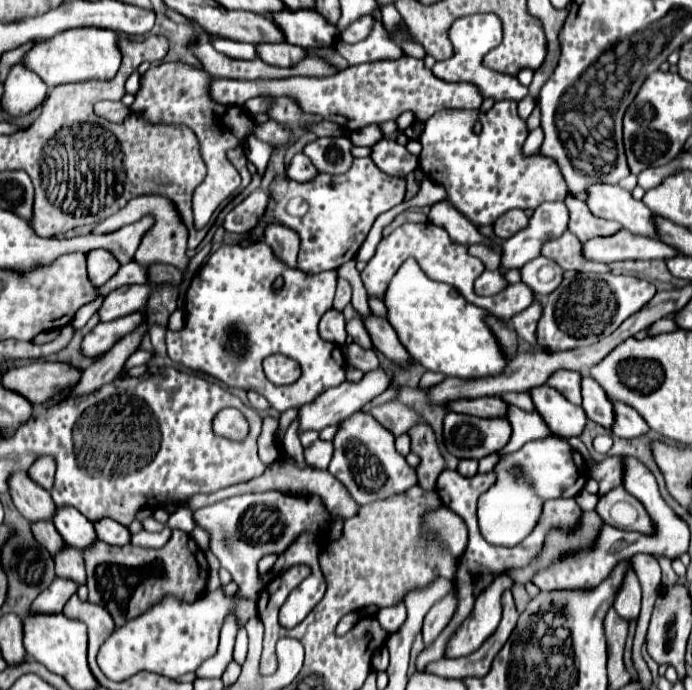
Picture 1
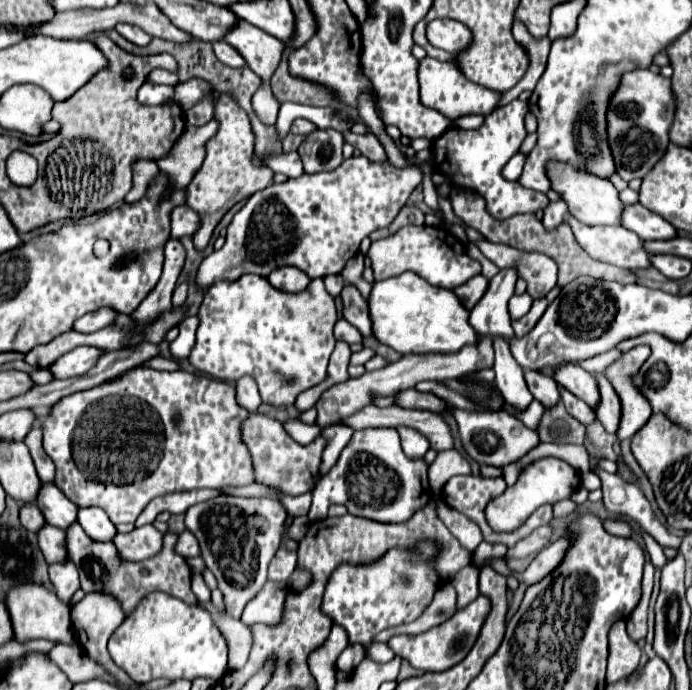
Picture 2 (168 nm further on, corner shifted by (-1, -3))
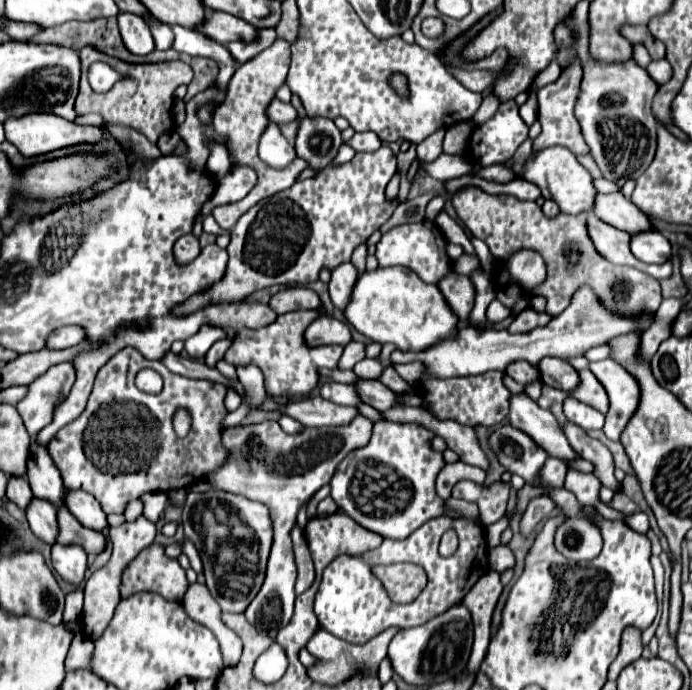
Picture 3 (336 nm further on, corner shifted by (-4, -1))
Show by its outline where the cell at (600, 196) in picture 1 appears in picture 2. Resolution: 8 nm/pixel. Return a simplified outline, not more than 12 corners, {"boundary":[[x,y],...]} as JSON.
{"boundary":[[550,164],[552,190],[588,226],[620,226],[610,180]]}

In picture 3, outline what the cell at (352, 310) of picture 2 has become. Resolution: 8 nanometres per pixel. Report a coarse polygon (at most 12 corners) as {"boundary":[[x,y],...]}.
{"boundary":[[351,262],[331,270],[329,294],[335,308],[347,306],[359,276]]}

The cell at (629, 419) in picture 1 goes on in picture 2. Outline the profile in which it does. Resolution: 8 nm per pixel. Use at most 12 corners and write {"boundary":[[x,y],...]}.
{"boundary":[[604,374],[600,384],[596,418],[606,432],[616,434],[622,418],[620,396]]}

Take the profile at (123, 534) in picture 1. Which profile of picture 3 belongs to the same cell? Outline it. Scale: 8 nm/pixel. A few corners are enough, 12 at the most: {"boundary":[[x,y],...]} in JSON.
{"boundary":[[65,490],[63,504],[83,526],[103,530],[105,512],[83,490]]}

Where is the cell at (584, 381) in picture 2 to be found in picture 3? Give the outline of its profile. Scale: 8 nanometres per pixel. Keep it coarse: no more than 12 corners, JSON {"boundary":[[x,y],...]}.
{"boundary":[[543,358],[535,368],[543,384],[571,392],[579,384],[565,360]]}

